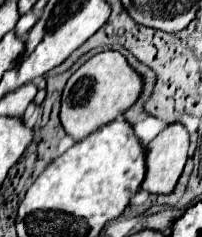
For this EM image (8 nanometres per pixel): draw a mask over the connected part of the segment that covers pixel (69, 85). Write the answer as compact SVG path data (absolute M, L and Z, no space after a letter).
M106 50L92 56L86 64L82 64L66 82L60 104L60 124L74 140L82 140L94 130L106 126L116 120L122 112L126 112L142 90L142 78L128 66L126 58L120 52Z

